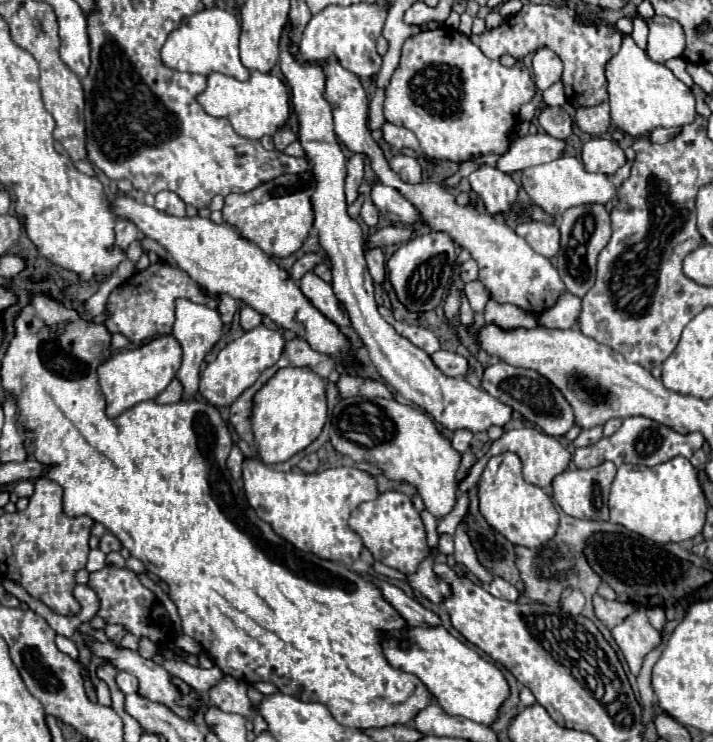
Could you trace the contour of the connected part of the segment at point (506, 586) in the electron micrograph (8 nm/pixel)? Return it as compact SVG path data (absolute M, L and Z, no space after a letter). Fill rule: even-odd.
M498 576L490 582L488 592L496 598L504 598L504 600L510 600L510 602L516 602L520 598L520 592L510 582L506 582L504 578L498 578Z

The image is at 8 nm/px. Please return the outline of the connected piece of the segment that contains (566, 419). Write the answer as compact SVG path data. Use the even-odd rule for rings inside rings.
M500 360L496 364L486 366L486 370L482 374L482 388L488 394L492 394L494 398L498 398L500 402L512 406L526 420L534 422L550 436L564 436L574 426L574 416L572 416L570 404L564 400L564 396L560 394L560 390L556 386L552 386L552 390L550 390L550 382L544 376L540 376L536 370L514 368Z

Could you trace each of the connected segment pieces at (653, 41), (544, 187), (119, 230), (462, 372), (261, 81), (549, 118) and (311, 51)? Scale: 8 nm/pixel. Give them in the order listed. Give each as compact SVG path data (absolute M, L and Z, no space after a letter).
M652 16L648 20L648 46L646 54L654 62L666 62L670 58L682 56L684 50L684 30L676 20L666 16Z
M560 156L548 164L532 166L522 172L522 188L530 196L530 200L540 206L546 214L554 216L556 220L572 206L580 204L608 204L616 200L618 188L606 174L592 174L586 172L582 162L574 156Z
M118 218L118 222L116 222L116 244L122 248L128 248L128 244L136 238L138 238L136 224L132 224L130 220Z
M438 350L432 354L432 362L434 366L446 374L446 376L452 376L452 378L460 378L460 376L466 376L466 370L468 370L468 360L454 354L454 352L446 352L446 350Z
M214 72L208 76L208 86L200 94L200 104L208 114L228 118L232 128L240 136L254 138L254 140L260 140L262 136L274 136L278 130L286 128L286 122L290 116L288 100L290 96L288 96L286 84L280 78L272 74L262 74L262 72L252 72L250 80L246 82Z
M560 106L542 108L542 112L538 116L538 122L552 138L558 138L558 140L566 140L572 134L572 126L574 126L572 116Z
M360 2L350 6L328 6L320 14L312 16L312 20L308 22L300 42L300 58L322 68L330 58L336 58L348 72L356 74L362 82L372 80L372 76L382 66L382 56L376 52L376 38L382 34L384 20L386 20L384 4Z

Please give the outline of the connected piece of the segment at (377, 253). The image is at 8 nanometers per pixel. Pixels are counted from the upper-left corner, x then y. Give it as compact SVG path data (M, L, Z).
M374 248L374 250L366 252L366 262L368 262L368 270L370 270L374 282L382 284L386 280L386 262L384 262L382 250Z

